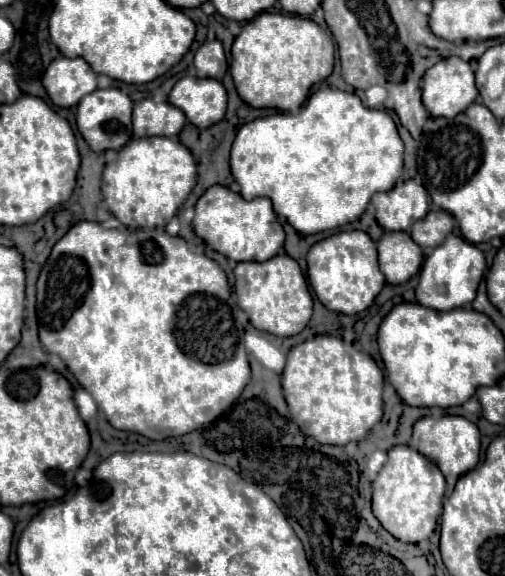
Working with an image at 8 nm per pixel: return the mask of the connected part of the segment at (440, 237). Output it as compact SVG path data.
M430 210L424 218L420 218L420 222L414 222L410 234L420 248L436 248L452 232L452 226L452 214L444 210Z

